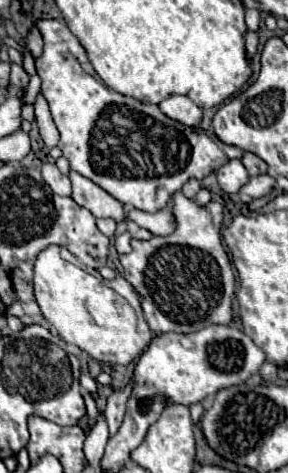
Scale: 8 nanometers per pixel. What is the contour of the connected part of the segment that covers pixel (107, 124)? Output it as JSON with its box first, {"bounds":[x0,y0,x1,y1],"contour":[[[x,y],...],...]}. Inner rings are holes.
{"bounds":[36,20,230,212],"contour":[[[38,20],[36,28],[44,38],[44,52],[36,58],[36,72],[42,80],[42,94],[48,100],[54,124],[60,132],[58,148],[74,172],[104,188],[118,202],[144,212],[158,212],[170,202],[170,194],[180,190],[186,180],[202,180],[212,170],[222,166],[222,162],[230,160],[224,150],[206,136],[204,130],[190,128],[168,118],[154,104],[144,104],[136,98],[110,90],[98,76],[94,76],[80,42],[60,20]]]}

